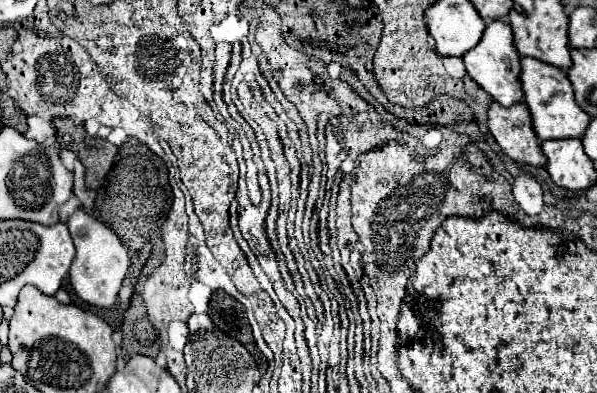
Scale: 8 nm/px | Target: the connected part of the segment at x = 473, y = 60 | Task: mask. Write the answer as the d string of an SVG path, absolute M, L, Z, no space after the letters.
M491 22L485 28L483 40L463 56L463 62L467 66L467 74L501 106L513 106L517 102L523 102L523 90L519 82L521 74L521 56L513 42L513 30L507 22Z

